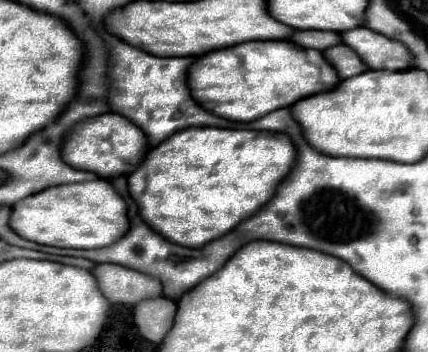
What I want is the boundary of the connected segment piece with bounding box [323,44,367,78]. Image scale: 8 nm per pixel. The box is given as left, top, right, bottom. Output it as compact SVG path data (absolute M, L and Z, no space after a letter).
M337 44L337 48L327 48L323 52L323 56L329 60L329 64L333 64L337 76L341 76L341 78L351 78L351 76L357 76L367 70L367 66L361 62L361 58L357 58L357 54L343 44Z

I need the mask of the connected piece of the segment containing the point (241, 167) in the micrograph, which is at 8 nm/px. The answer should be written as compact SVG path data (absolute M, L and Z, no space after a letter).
M185 128L163 140L159 146L149 150L145 164L127 176L127 188L135 204L139 206L141 218L155 230L187 248L201 248L203 244L221 238L231 232L241 220L249 218L257 208L265 206L281 180L289 174L295 164L295 146L287 134L281 132L257 132L257 130L231 130L231 128Z

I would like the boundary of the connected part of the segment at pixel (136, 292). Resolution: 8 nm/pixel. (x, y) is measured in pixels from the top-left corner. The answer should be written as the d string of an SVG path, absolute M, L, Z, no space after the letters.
M97 264L91 274L95 276L101 294L113 304L137 304L145 298L163 296L159 280L117 264Z

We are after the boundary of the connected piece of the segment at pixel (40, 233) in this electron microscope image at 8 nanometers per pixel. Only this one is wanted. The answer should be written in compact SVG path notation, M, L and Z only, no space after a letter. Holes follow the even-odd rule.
M99 178L93 182L63 184L19 200L11 208L9 226L25 240L57 248L103 248L117 242L127 230L127 204L113 186ZM69 240L69 242L53 242Z

